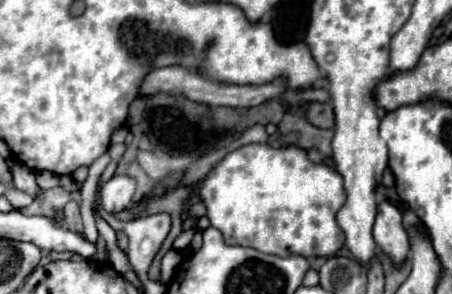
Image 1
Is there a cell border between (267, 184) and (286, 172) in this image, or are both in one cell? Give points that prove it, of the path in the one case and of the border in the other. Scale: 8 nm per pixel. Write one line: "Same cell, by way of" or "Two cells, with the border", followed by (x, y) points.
Same cell, by way of (276, 177)

